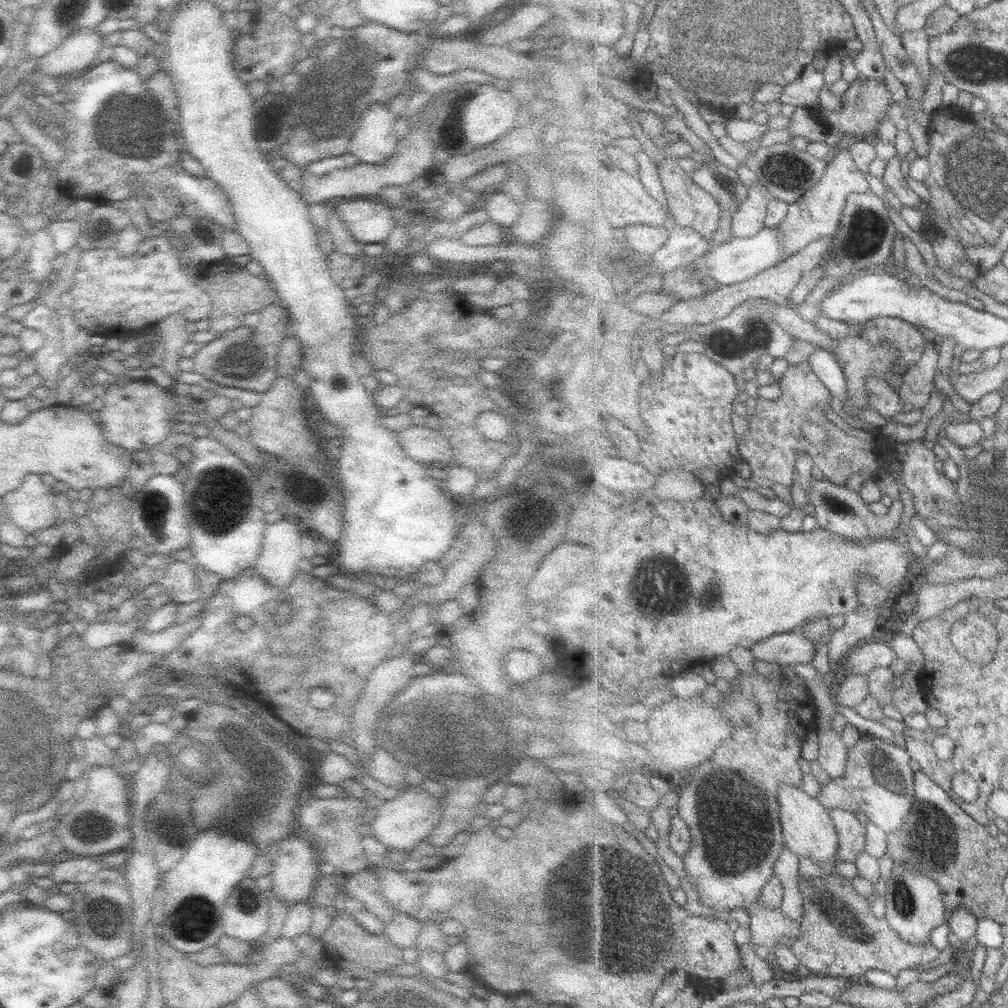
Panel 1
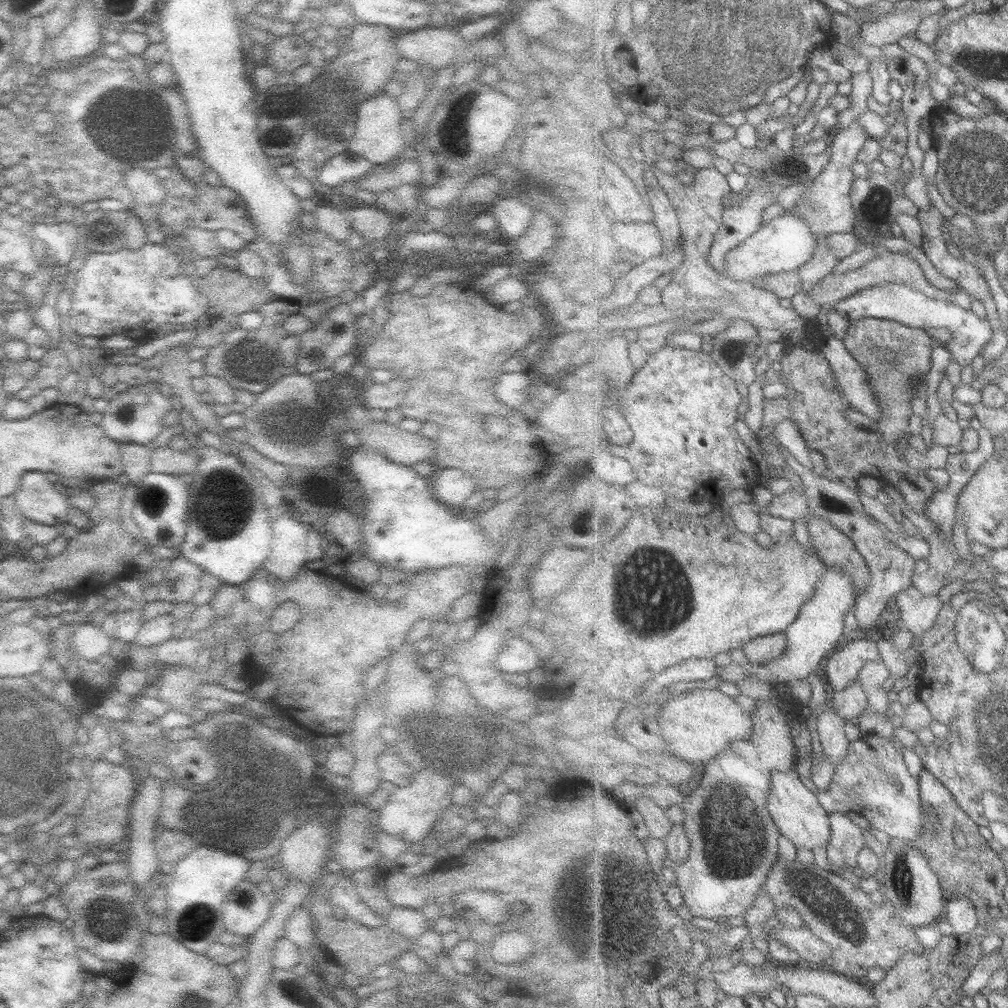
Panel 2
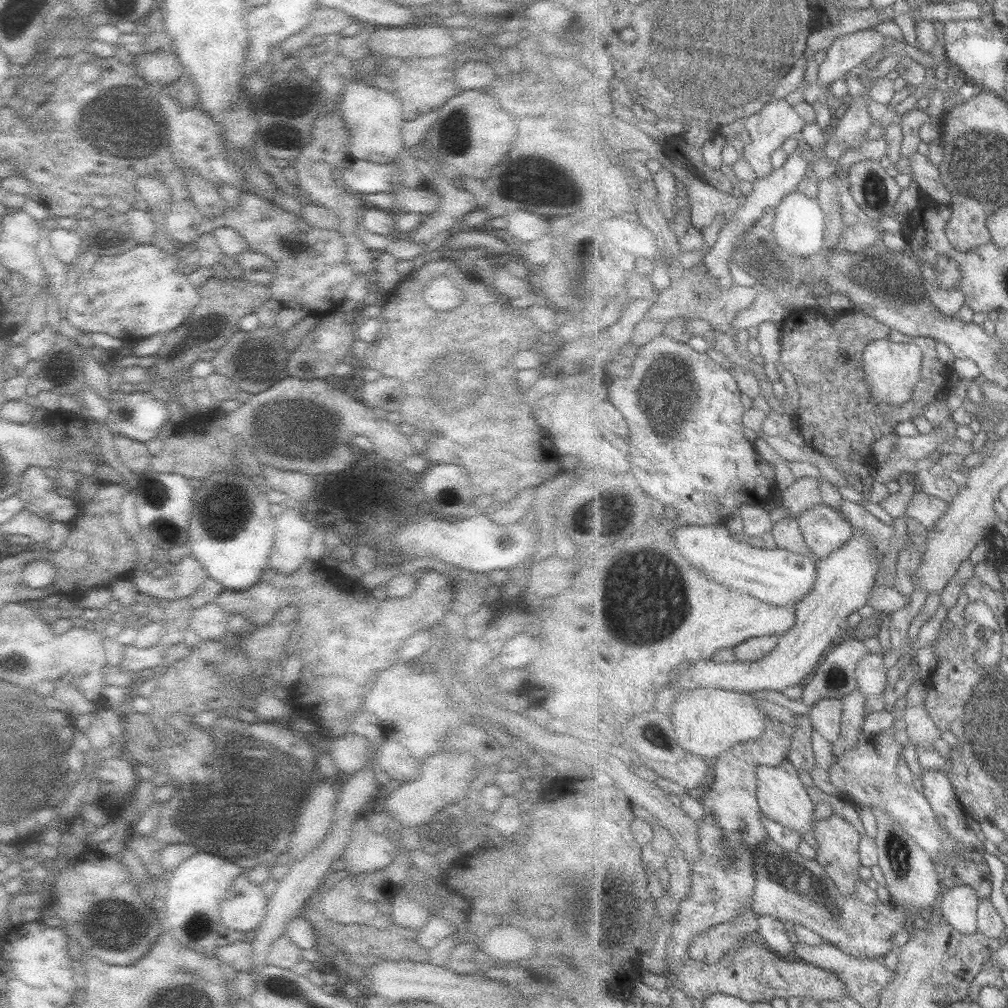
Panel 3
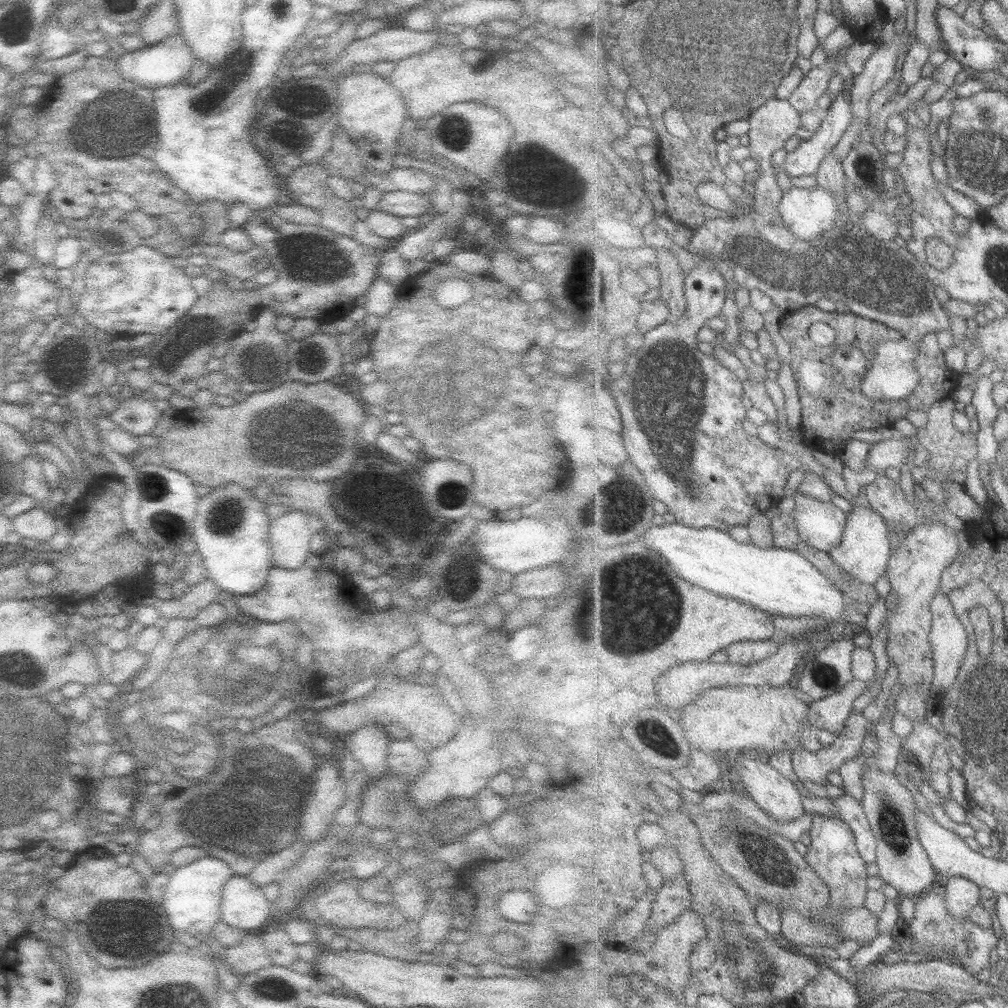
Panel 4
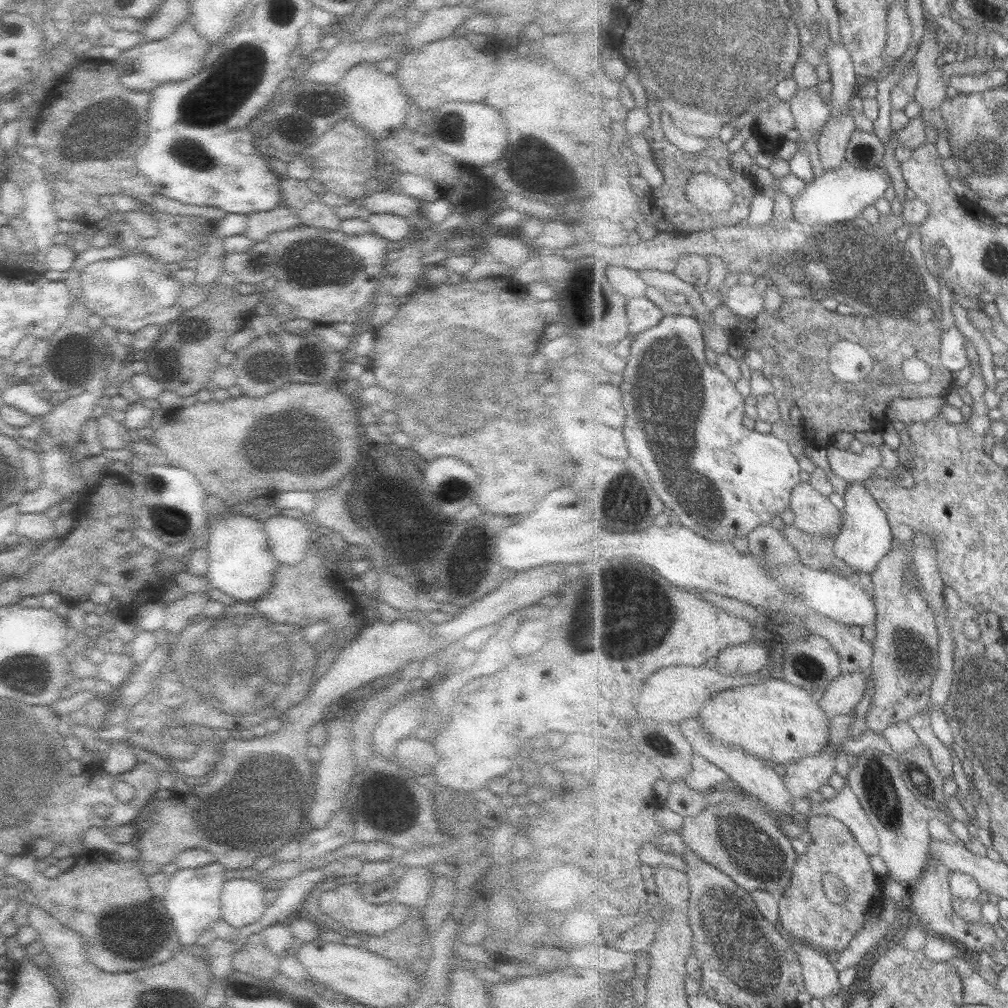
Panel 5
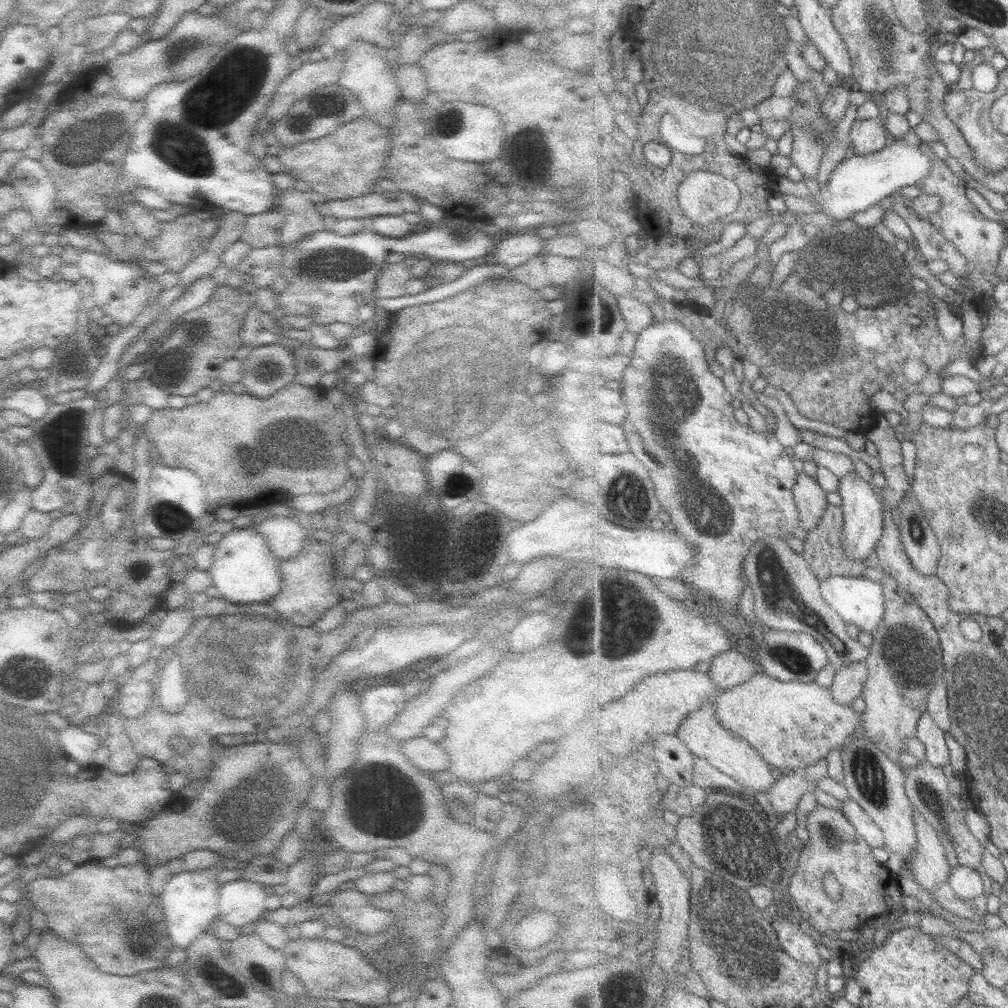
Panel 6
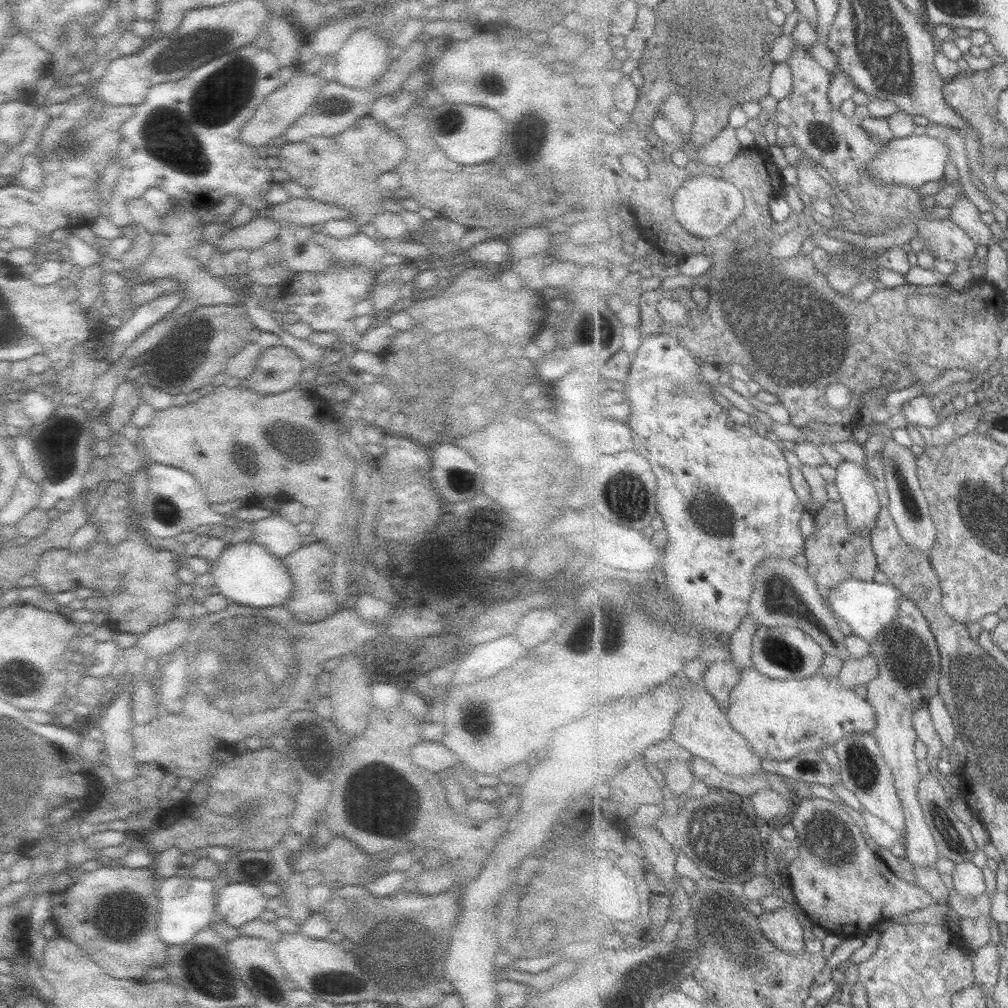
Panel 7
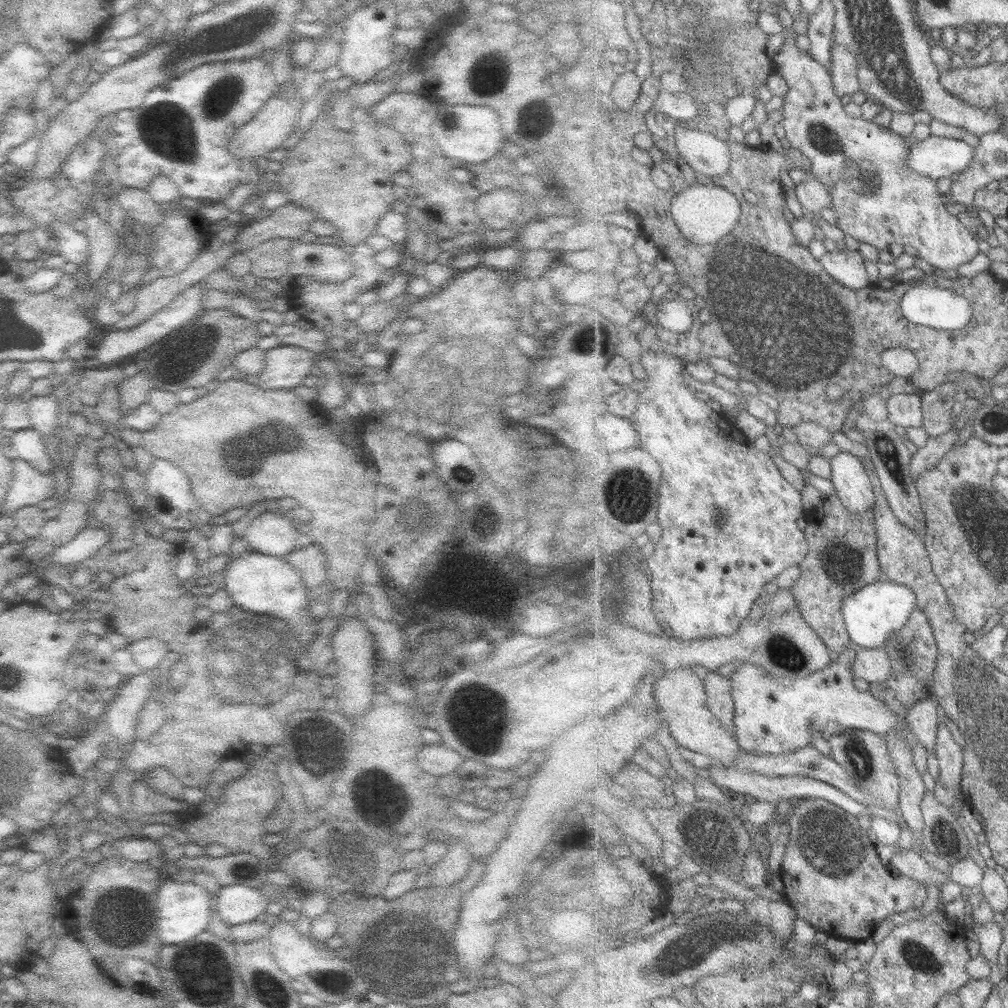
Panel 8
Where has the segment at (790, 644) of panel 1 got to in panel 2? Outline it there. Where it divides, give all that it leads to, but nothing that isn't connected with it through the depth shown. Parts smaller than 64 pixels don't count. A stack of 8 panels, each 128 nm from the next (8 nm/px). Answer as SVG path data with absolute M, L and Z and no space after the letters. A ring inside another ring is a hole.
M785 633L761 636L750 640L742 650L751 664L762 666L781 658L788 650L788 640Z

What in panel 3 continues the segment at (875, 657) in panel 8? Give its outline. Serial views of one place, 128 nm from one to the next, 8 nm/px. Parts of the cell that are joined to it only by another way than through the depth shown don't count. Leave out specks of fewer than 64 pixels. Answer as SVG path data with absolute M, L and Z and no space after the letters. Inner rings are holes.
M825 698L809 710L808 723L833 746L842 731L843 701L841 698Z

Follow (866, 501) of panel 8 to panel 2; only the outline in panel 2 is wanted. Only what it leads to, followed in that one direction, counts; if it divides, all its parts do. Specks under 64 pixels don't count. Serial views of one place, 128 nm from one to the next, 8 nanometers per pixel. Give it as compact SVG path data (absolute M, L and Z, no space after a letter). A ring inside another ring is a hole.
M826 567L825 574L816 588L816 594L805 603L803 608L800 608L800 616L784 632L788 640L786 653L769 664L752 665L748 670L744 670L735 662L729 666L719 666L716 672L717 684L722 688L732 689L736 682L749 675L751 678L755 677L775 688L777 685L787 685L793 679L805 678L815 669L822 670L829 655L844 643L843 632L846 632L847 628L843 622L845 620L843 614L853 611L856 599L854 584L848 576L848 572L844 572L843 568Z

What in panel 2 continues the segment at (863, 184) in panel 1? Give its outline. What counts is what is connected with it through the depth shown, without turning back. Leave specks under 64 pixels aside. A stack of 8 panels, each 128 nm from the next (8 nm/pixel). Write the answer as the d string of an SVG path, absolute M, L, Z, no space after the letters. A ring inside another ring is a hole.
M857 120L839 130L830 142L832 155L829 164L810 183L802 197L795 202L793 208L806 222L814 236L819 237L823 234L830 235L839 232L851 233L854 230L854 224L857 220L851 199L851 191L856 178L853 174L853 164L858 161L859 153L869 138Z

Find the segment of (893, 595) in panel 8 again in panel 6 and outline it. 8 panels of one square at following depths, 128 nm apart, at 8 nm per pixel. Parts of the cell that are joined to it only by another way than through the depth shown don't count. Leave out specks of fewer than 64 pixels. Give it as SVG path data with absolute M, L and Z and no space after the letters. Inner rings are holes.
M829 576L820 579L820 589L825 602L850 625L855 625L865 632L876 630L880 626L885 614L884 585L880 582L871 582L867 578L853 576Z

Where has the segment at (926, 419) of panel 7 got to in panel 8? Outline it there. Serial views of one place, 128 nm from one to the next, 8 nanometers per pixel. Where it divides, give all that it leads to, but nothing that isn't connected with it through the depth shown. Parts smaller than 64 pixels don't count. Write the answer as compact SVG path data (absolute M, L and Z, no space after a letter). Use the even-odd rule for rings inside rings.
M915 394L890 395L887 402L890 420L903 428L923 428L922 398Z

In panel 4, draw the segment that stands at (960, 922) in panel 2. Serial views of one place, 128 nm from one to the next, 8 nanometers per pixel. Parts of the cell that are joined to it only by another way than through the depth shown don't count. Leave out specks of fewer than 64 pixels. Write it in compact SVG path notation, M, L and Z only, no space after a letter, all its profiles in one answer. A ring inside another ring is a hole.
M959 876L946 878L945 884L947 888L945 901L951 915L957 919L969 918L971 911L982 903L979 897L980 887L971 880Z

